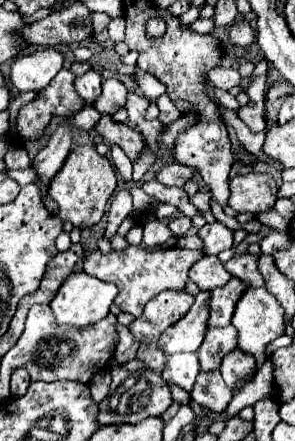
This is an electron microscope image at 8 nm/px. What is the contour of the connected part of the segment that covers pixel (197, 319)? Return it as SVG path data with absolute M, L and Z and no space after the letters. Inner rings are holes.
M202 291L196 295L190 311L172 327L168 327L166 333L162 333L158 347L166 355L180 351L196 351L206 335L206 319L208 319L208 293Z

